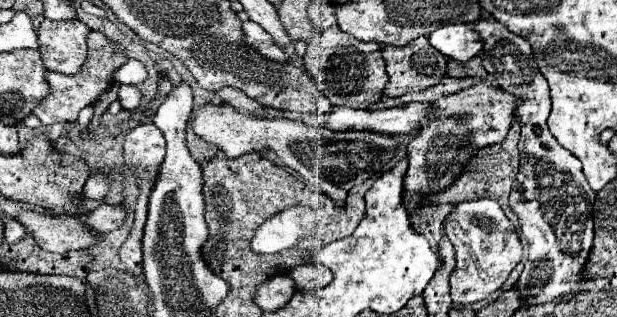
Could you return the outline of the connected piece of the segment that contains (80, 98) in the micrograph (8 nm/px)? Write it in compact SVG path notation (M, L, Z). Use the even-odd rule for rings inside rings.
M89 33L89 55L83 67L77 71L77 75L63 75L63 73L47 73L47 81L51 85L51 93L45 101L39 103L39 107L33 109L33 113L41 119L43 125L51 123L65 123L65 121L75 121L79 117L79 111L87 105L93 105L103 91L107 91L115 79L113 73L127 63L125 49L119 43L113 43L107 39L103 33Z

